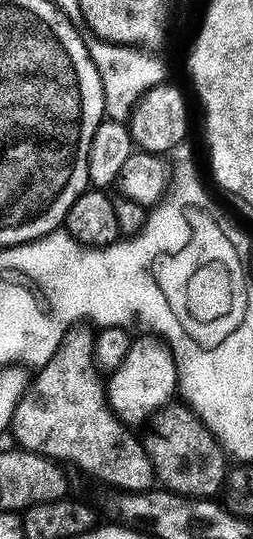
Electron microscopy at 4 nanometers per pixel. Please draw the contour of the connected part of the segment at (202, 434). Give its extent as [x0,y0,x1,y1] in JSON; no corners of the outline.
[144,403,227,499]

